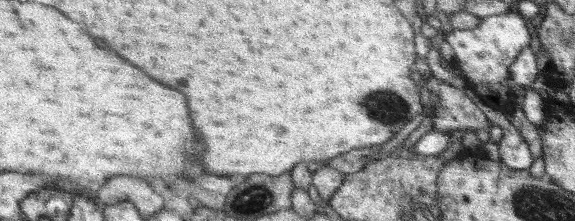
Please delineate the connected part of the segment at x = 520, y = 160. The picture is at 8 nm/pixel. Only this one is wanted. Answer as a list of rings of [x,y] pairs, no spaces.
[[[469,85],[462,90],[479,108],[489,121],[503,130],[503,138],[498,142],[501,162],[513,170],[529,169],[533,163],[533,157],[529,147],[519,135],[519,132],[511,125],[508,116],[504,112],[490,108],[481,100],[481,97]]]

